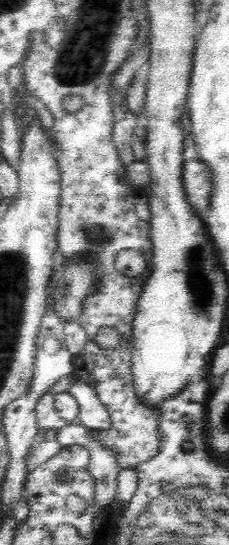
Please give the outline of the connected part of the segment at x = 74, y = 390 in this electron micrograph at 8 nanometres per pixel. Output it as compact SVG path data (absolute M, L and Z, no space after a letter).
M75 379L69 387L69 393L79 403L77 423L85 425L89 431L107 431L111 427L111 415L105 405L99 401L93 387L89 387L83 379Z

